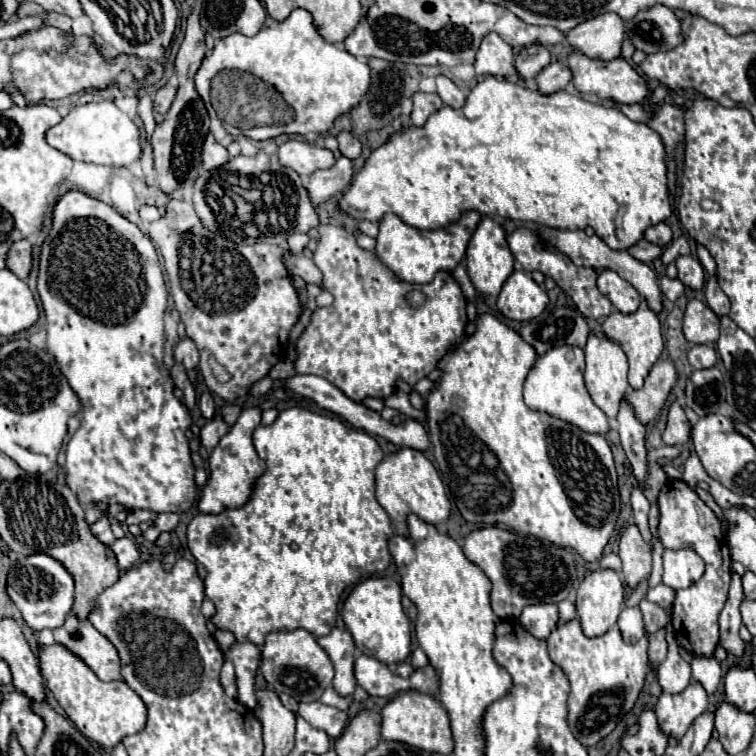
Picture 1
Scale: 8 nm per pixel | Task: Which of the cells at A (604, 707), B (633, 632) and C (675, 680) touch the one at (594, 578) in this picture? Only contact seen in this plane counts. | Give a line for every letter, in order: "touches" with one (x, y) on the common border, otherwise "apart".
A: touches (593, 636)
B: touches (618, 615)
C: apart

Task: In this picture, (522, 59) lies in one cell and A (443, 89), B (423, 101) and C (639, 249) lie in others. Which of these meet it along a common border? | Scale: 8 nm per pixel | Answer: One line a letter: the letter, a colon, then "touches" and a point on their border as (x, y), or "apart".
A: apart
B: apart
C: apart

